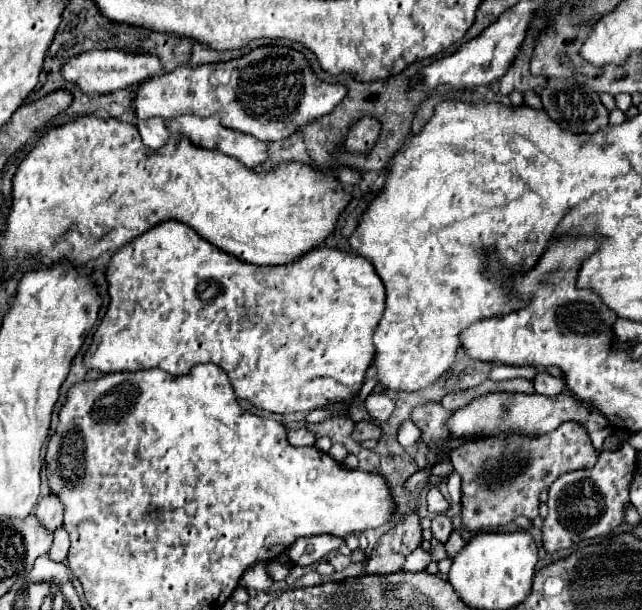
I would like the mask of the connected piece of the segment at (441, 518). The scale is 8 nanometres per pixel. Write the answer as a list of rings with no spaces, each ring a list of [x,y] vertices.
[[[437,514],[433,518],[431,532],[433,532],[433,538],[437,538],[439,542],[445,542],[449,538],[449,534],[451,534],[451,520],[445,514]]]

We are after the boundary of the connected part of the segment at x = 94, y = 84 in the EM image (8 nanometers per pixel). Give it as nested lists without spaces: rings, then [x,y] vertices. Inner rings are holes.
[[[89,50],[79,56],[73,56],[61,68],[63,80],[77,84],[79,90],[85,94],[111,94],[115,90],[135,86],[141,80],[147,80],[149,76],[155,76],[161,72],[163,72],[163,66],[161,66],[161,60],[157,60],[157,56],[127,54],[121,50]]]

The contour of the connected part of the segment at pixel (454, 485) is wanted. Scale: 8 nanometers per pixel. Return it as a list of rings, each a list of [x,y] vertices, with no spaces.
[[[454,471],[448,477],[447,488],[451,498],[451,503],[458,504],[461,502],[461,478]]]

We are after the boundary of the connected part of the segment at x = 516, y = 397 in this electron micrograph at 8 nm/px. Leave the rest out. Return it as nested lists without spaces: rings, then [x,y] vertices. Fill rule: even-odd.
[[[565,390],[557,396],[541,396],[541,394],[519,394],[519,392],[489,392],[473,398],[467,406],[455,410],[447,420],[449,438],[469,438],[469,440],[487,440],[497,438],[499,434],[523,434],[529,438],[539,438],[543,434],[553,432],[563,422],[579,422],[591,436],[595,450],[603,448],[605,438],[611,434],[607,420],[581,402],[575,402],[573,396]]]

